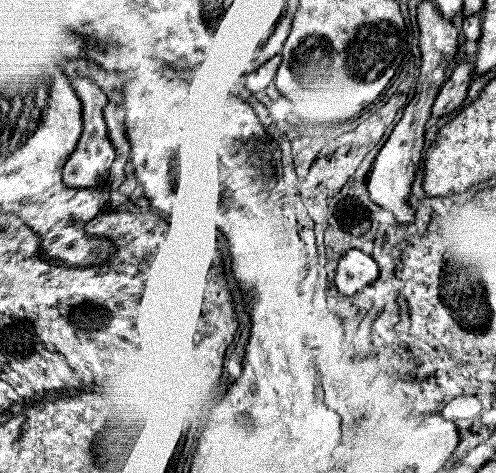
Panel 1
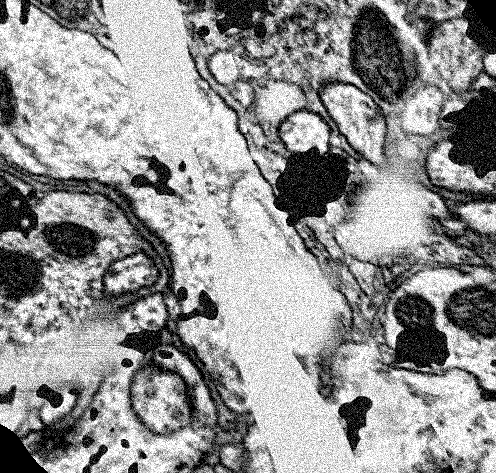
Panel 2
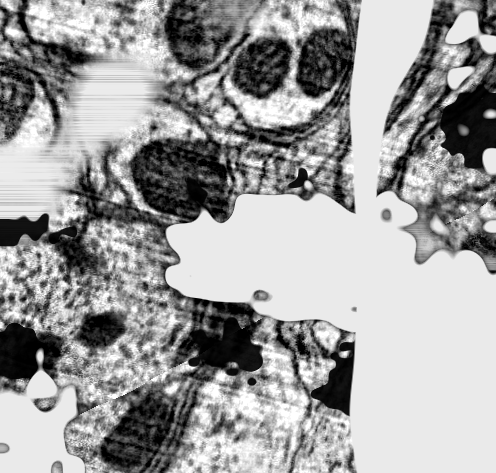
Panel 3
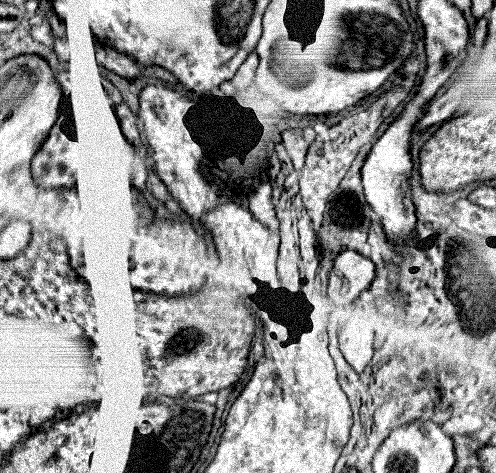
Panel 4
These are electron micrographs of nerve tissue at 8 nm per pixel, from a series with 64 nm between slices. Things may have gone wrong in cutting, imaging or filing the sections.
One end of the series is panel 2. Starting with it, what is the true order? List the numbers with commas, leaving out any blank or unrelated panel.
2, 4, 1, 3

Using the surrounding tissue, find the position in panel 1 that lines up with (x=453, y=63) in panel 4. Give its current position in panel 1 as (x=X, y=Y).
(x=444, y=63)

